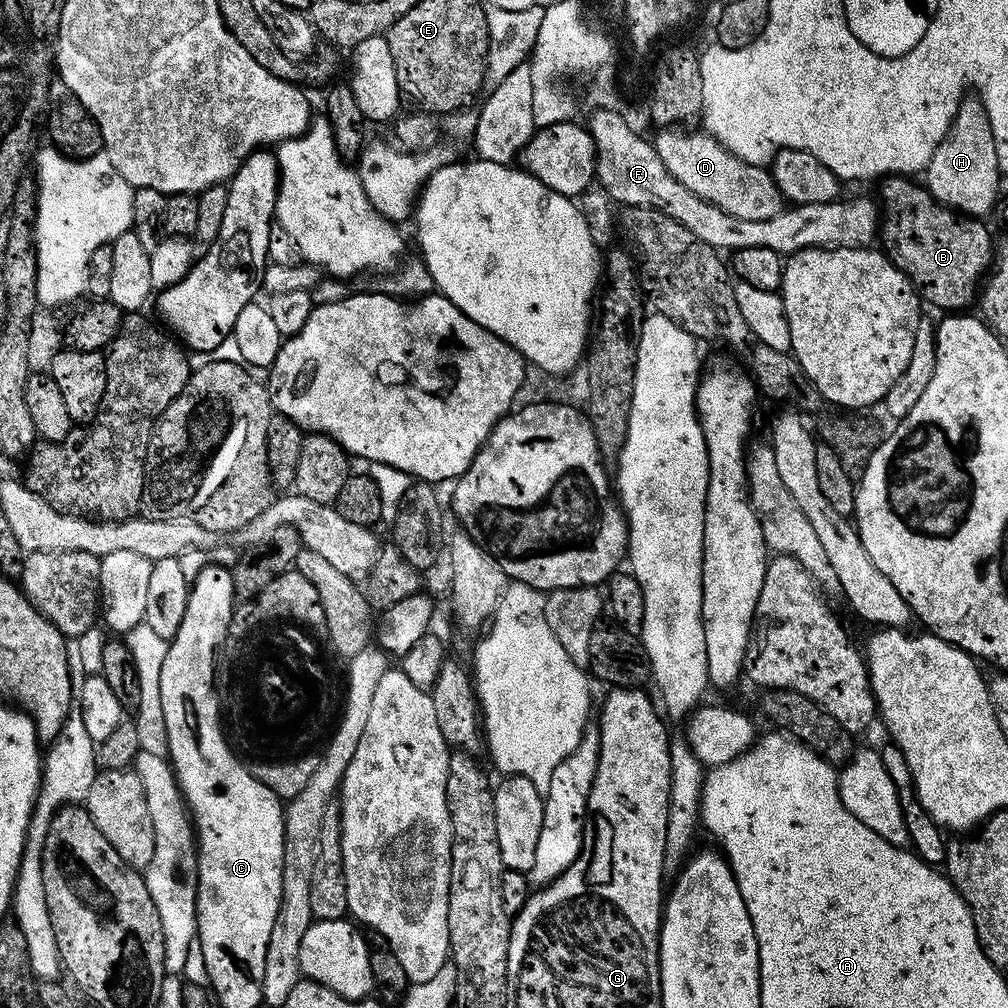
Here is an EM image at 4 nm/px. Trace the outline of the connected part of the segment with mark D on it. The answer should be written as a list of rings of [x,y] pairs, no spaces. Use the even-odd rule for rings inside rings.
[[[668,126],[654,136],[662,166],[666,166],[666,170],[686,186],[686,190],[698,194],[698,198],[718,206],[726,214],[734,214],[734,218],[750,218],[750,222],[774,218],[784,211],[786,201],[767,167],[738,158],[703,130],[692,131],[696,130]]]

